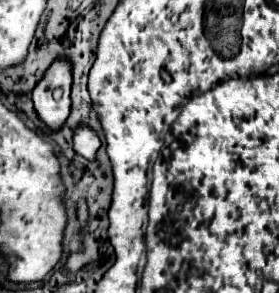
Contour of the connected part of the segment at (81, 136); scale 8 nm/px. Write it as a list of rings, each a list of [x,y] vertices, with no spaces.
[[[80,124],[74,132],[74,150],[76,154],[84,156],[86,160],[96,160],[96,152],[100,148],[100,138],[98,134],[88,126],[88,124]]]

